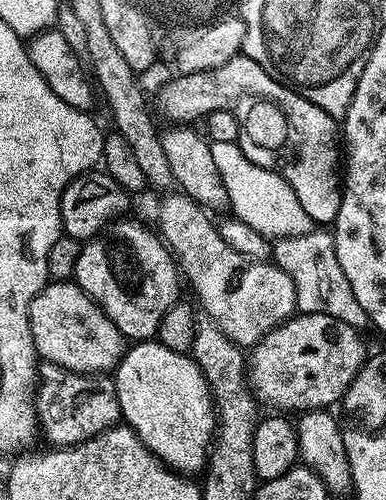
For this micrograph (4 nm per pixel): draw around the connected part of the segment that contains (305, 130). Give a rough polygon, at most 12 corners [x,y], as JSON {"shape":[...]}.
{"shape":[[241,52],[157,92],[190,124],[240,124],[248,160],[315,224],[342,203],[340,126]]}

